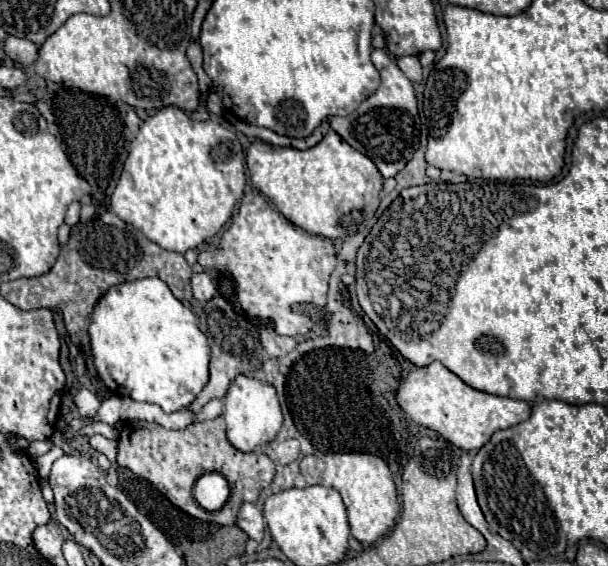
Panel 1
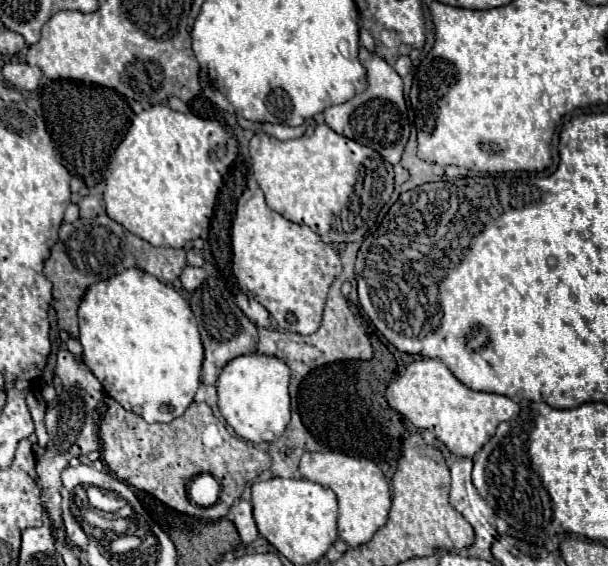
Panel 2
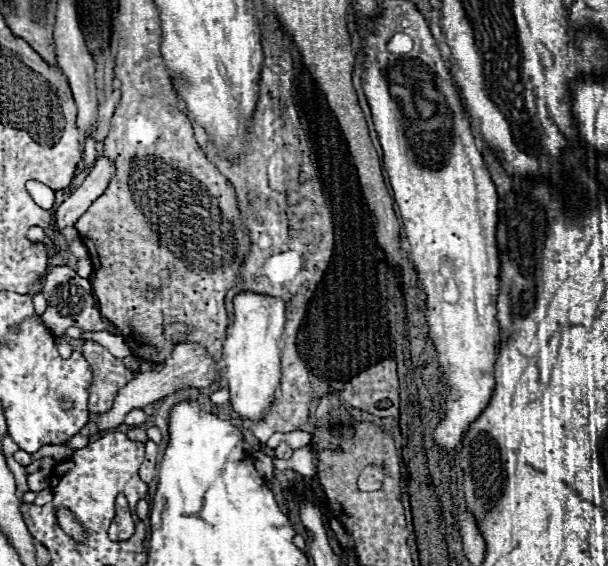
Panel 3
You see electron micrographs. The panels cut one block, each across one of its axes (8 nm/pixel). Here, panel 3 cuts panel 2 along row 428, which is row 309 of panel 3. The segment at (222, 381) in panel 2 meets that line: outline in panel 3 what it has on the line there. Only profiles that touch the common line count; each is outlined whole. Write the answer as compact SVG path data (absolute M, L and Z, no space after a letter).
M250 292L238 294L232 304L234 324L228 328L228 336L224 342L224 378L230 390L232 410L244 420L258 422L260 418L264 418L264 414L268 414L282 380L278 340L284 330L286 308L280 298Z

